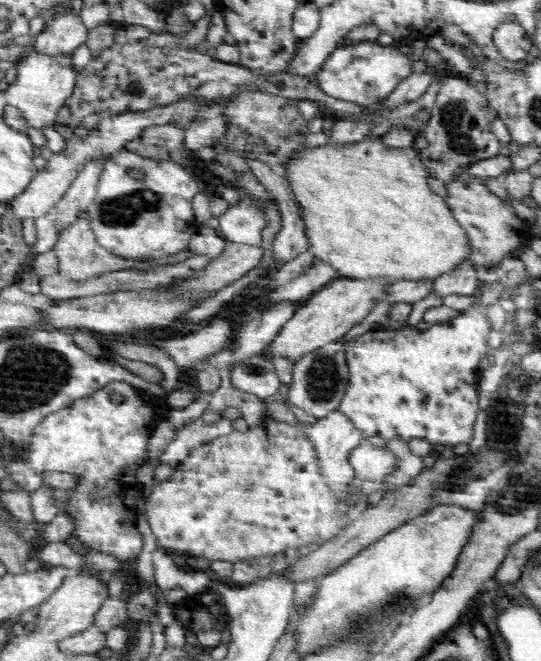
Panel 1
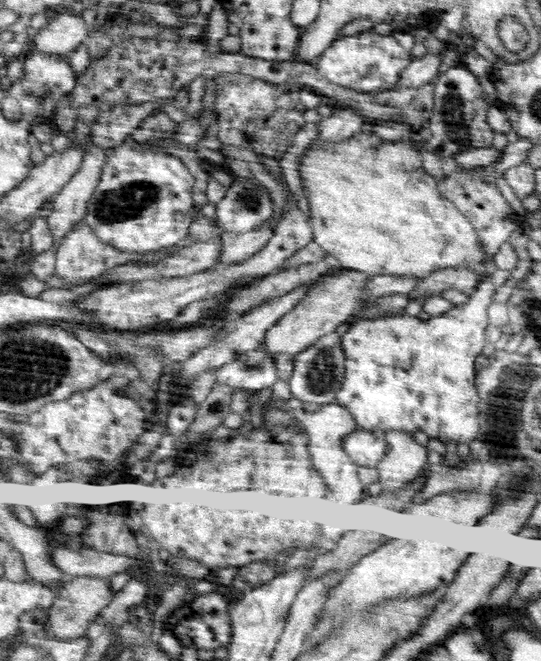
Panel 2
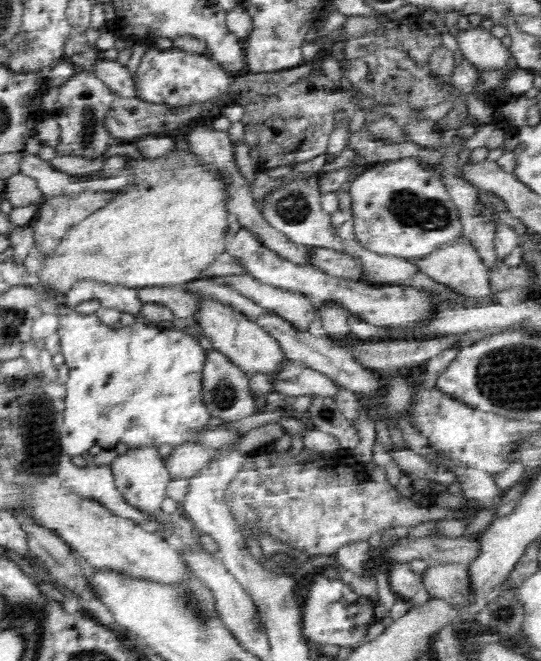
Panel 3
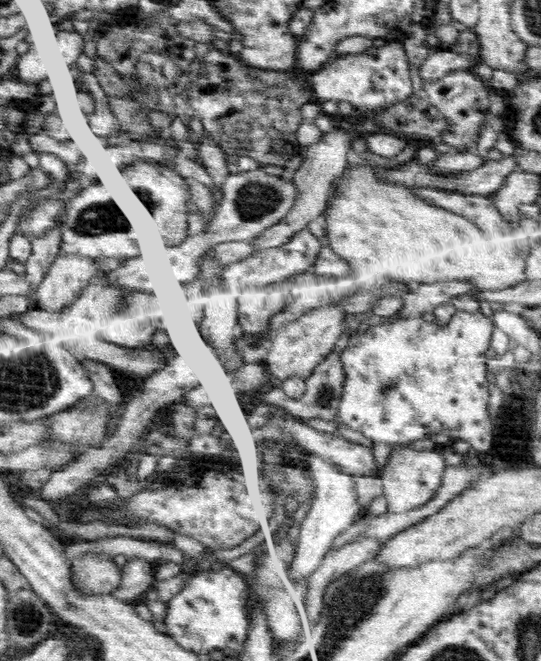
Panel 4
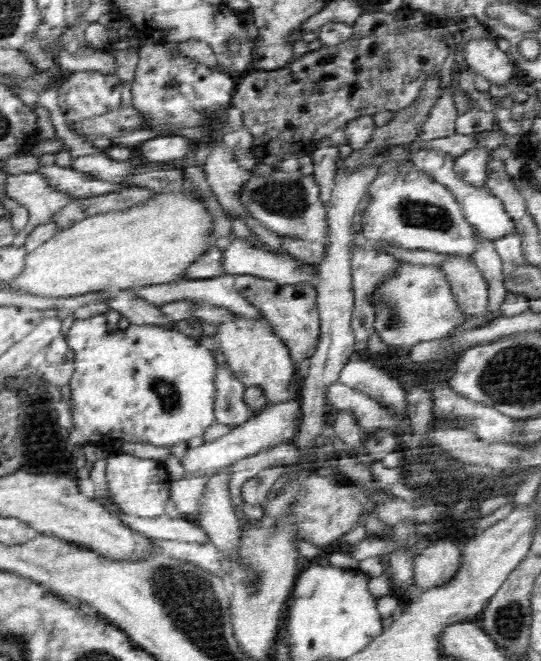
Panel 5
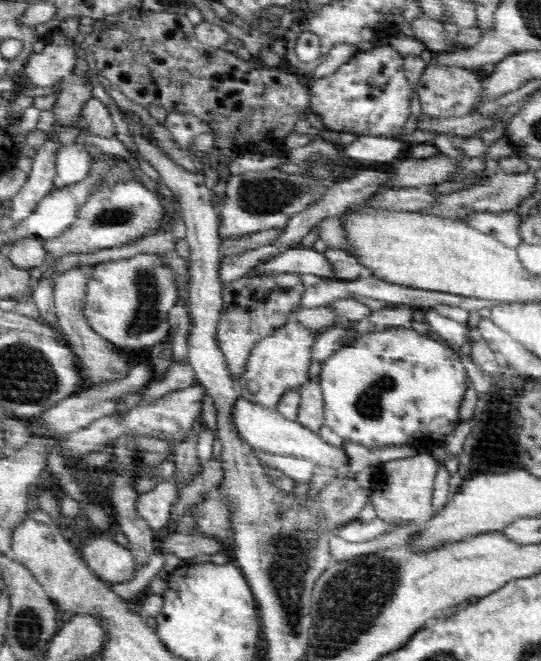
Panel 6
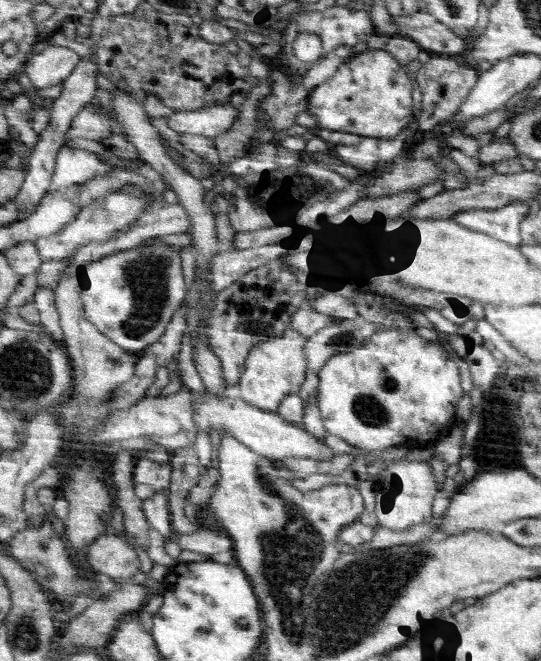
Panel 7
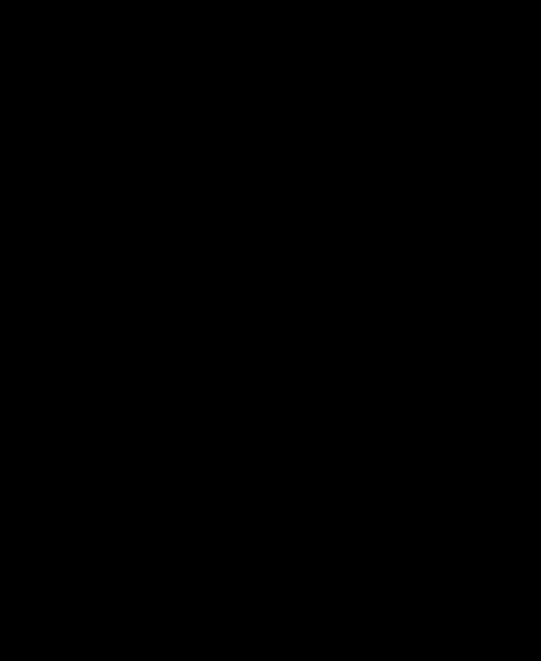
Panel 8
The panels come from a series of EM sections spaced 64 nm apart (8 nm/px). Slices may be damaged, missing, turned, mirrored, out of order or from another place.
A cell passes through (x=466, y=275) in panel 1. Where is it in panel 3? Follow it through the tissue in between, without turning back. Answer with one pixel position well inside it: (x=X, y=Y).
(x=123, y=299)

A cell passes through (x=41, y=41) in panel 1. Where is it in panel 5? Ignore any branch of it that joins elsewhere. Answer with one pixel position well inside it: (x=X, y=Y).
(x=482, y=56)

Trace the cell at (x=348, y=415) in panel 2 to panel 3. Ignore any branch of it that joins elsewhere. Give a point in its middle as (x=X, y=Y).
(x=273, y=595)

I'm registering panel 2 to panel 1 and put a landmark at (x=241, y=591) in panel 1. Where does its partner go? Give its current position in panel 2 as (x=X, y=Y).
(x=240, y=601)

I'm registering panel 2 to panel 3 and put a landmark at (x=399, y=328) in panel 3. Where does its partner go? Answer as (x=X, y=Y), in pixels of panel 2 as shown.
(x=142, y=321)

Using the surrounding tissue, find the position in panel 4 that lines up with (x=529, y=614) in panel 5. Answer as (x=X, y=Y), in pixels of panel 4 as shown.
(x=4, y=617)

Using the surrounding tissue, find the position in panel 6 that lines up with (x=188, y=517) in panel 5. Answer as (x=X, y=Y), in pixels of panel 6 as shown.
(x=352, y=517)

